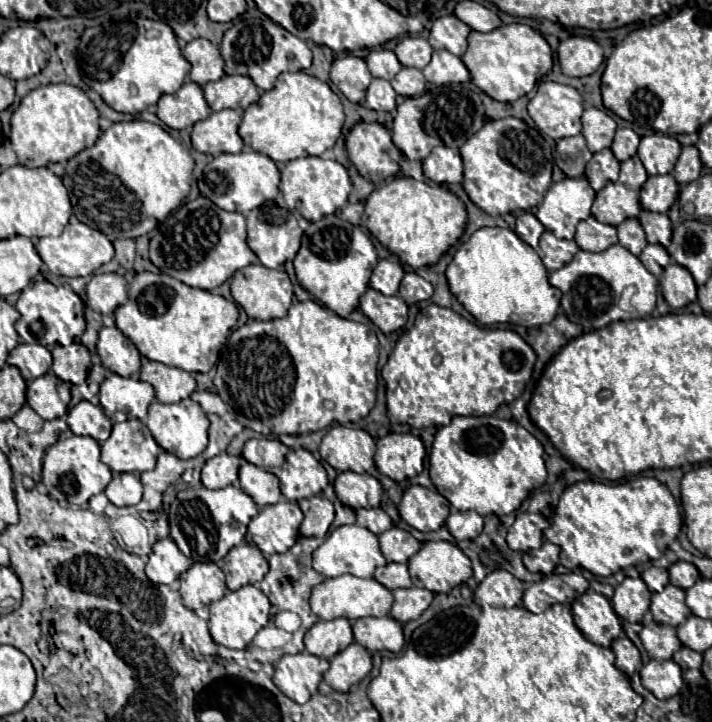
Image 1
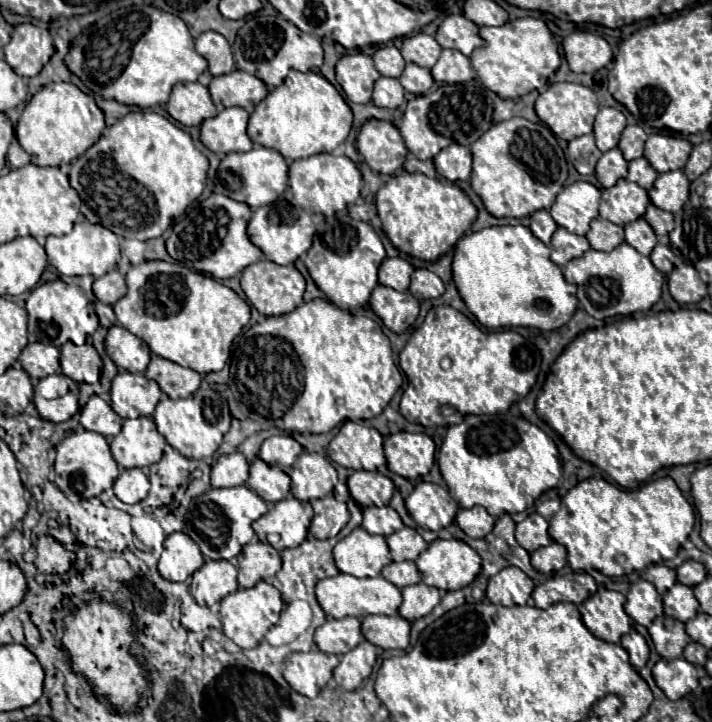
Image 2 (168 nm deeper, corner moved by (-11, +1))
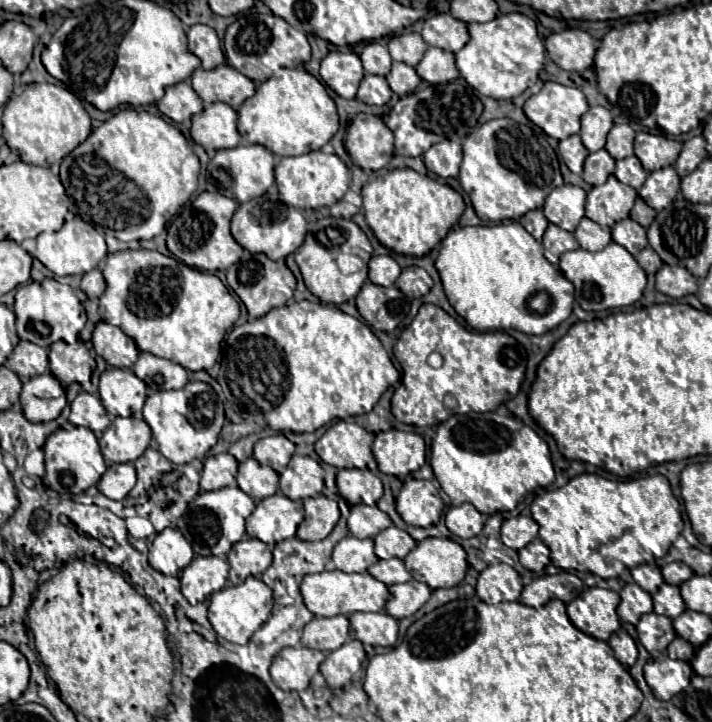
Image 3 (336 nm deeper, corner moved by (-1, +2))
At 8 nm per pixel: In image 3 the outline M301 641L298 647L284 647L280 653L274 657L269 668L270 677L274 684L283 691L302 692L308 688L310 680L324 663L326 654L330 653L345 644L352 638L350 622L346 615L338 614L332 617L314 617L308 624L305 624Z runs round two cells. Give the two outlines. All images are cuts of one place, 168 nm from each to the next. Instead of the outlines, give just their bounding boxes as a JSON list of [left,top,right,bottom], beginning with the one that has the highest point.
[[301,614,352,654],[270,644,326,692]]

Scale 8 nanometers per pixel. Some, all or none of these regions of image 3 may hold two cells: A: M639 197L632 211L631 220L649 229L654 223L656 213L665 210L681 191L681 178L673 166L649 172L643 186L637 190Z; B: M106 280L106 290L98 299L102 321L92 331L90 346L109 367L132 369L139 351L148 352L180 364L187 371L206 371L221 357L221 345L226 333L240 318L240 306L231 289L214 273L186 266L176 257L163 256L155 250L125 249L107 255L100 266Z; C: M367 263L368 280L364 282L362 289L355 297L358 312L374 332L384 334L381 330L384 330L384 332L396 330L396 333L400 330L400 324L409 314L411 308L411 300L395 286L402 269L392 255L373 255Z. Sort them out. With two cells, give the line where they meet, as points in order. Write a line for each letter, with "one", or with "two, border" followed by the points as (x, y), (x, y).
A: two, border (639, 196), (648, 205), (657, 211)
B: two, border (102, 321), (117, 325), (139, 350)
C: two, border (367, 280), (378, 285), (394, 285)

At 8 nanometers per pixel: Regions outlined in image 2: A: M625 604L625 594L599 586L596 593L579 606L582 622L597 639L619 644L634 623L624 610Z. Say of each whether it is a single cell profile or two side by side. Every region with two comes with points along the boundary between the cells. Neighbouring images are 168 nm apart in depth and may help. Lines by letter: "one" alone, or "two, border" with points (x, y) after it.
A: one

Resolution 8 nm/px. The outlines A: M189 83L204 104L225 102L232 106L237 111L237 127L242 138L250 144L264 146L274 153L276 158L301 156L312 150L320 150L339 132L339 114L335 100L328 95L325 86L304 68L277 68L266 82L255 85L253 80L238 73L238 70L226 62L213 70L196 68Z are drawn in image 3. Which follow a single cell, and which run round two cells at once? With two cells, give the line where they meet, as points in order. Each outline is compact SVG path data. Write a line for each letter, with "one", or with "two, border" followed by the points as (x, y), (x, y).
A: two, border (257, 85), (251, 96), (240, 105), (238, 111)

